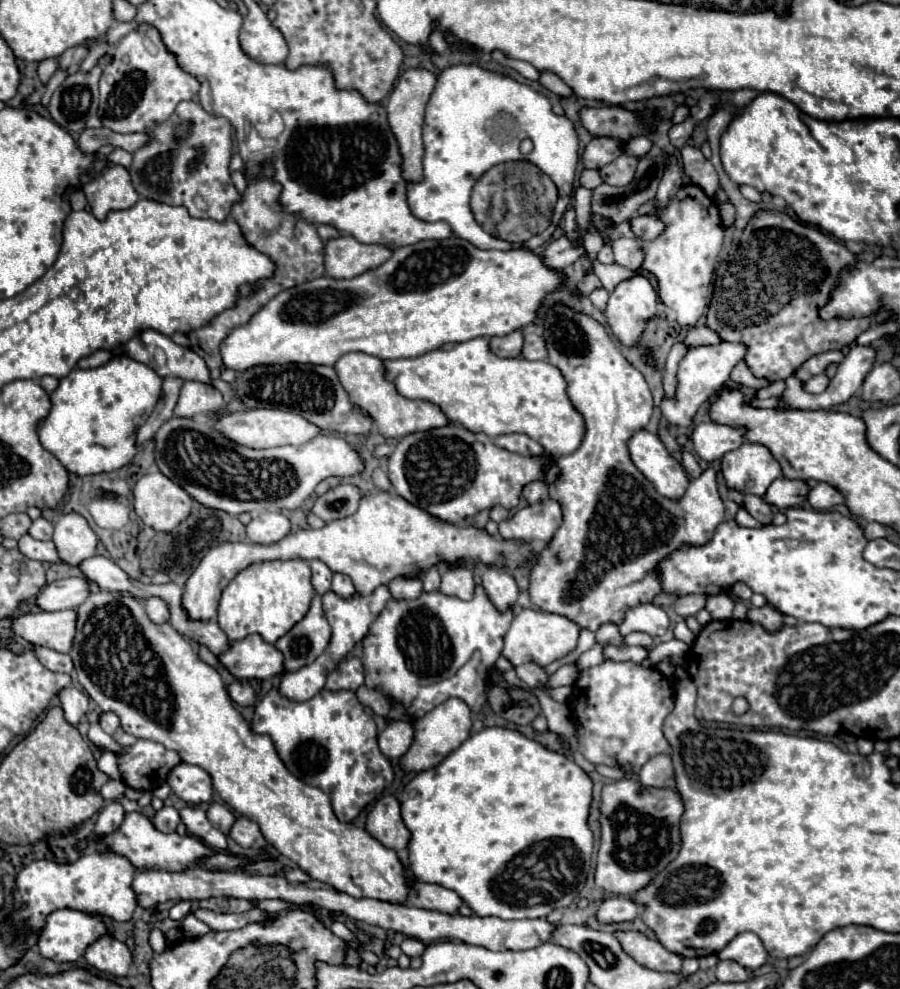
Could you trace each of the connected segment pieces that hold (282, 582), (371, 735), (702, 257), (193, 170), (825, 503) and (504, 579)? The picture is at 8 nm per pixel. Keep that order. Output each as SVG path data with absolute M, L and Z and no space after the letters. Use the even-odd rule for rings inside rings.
M305 559L261 561L253 563L223 589L219 601L219 627L231 641L241 641L251 633L259 633L265 641L275 643L301 617L305 617L315 591L311 585L311 569Z
M273 689L257 707L255 717L251 721L251 729L255 733L267 733L273 739L273 745L285 763L285 767L303 783L313 785L329 793L333 811L339 821L351 823L369 803L373 803L385 787L393 783L393 767L391 761L379 751L377 745L377 725L371 715L365 713L363 705L357 701L357 695L353 691L337 691L329 693L327 689L321 689L313 699L303 703L291 703L279 695L277 689Z
M685 185L665 209L657 211L655 201L647 201L645 205L641 205L639 213L659 215L667 225L657 239L643 241L647 255L641 269L657 277L659 297L667 307L675 309L677 321L681 325L695 325L707 311L707 293L723 243L725 227L721 225L717 203L709 199L697 185Z
M181 101L167 123L159 123L149 131L149 141L133 153L129 167L133 189L139 197L165 203L183 205L191 217L225 221L231 207L241 201L239 191L231 181L231 125L225 117L209 115L195 101ZM197 199L205 201L205 209L195 205Z
M819 483L817 487L813 487L809 491L807 497L809 497L809 503L813 509L831 509L831 507L845 505L843 493L829 483Z
M487 567L483 571L483 583L481 585L489 593L491 601L497 605L497 609L507 609L517 599L517 583L507 569Z

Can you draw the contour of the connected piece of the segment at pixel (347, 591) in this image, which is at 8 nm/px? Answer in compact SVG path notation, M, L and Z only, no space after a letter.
M335 573L333 575L333 585L331 585L331 591L335 591L337 595L341 597L351 597L355 593L355 587L351 583L351 579L343 573Z

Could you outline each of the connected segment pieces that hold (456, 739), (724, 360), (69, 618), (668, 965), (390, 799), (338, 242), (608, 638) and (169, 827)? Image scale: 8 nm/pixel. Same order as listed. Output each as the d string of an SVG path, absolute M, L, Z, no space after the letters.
M447 699L445 703L441 703L439 707L435 707L433 711L429 711L425 717L415 719L415 739L413 745L409 747L409 751L403 755L401 759L401 767L405 771L427 771L437 767L451 751L455 751L471 733L473 721L471 721L471 709L465 701L461 699Z
M721 341L719 345L703 345L703 347L693 347L685 359L679 363L679 371L677 371L677 391L673 399L663 399L661 403L661 411L663 417L673 423L673 425L691 425L693 415L697 413L697 409L709 401L709 397L713 397L727 381L729 375L733 371L733 367L743 361L747 353L747 345L743 343L727 343Z
M73 609L57 613L27 613L13 619L11 631L33 645L69 653L75 637L75 617Z
M615 931L623 951L633 957L639 965L659 971L659 973L679 973L683 957L667 951L657 939L649 939L641 931Z
M385 795L375 803L367 815L367 831L387 849L407 849L411 833L401 819L401 803L395 795Z
M351 235L325 241L325 273L333 279L351 279L385 263L391 251L383 245L365 245Z
M603 623L595 633L597 643L603 645L623 645L623 635L619 633L619 627L615 623Z
M163 807L163 809L159 809L157 815L155 815L155 819L153 819L155 827L159 831L163 831L163 833L175 831L175 827L179 825L179 821L181 821L181 817L179 817L179 813L177 813L175 807Z

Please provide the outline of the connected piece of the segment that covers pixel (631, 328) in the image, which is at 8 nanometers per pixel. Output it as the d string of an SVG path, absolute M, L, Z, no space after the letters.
M635 273L611 291L605 315L619 341L633 345L643 333L645 321L657 315L655 287L643 273Z

